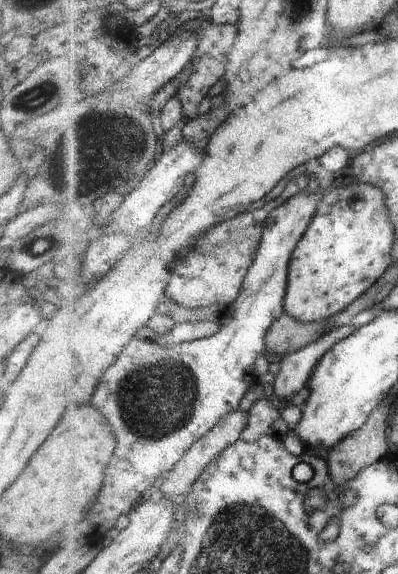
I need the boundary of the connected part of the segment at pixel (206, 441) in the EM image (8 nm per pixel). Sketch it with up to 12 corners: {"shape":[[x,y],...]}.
{"shape":[[237,410],[189,450],[170,478],[167,498],[183,499],[212,462],[242,438],[248,413]]}

